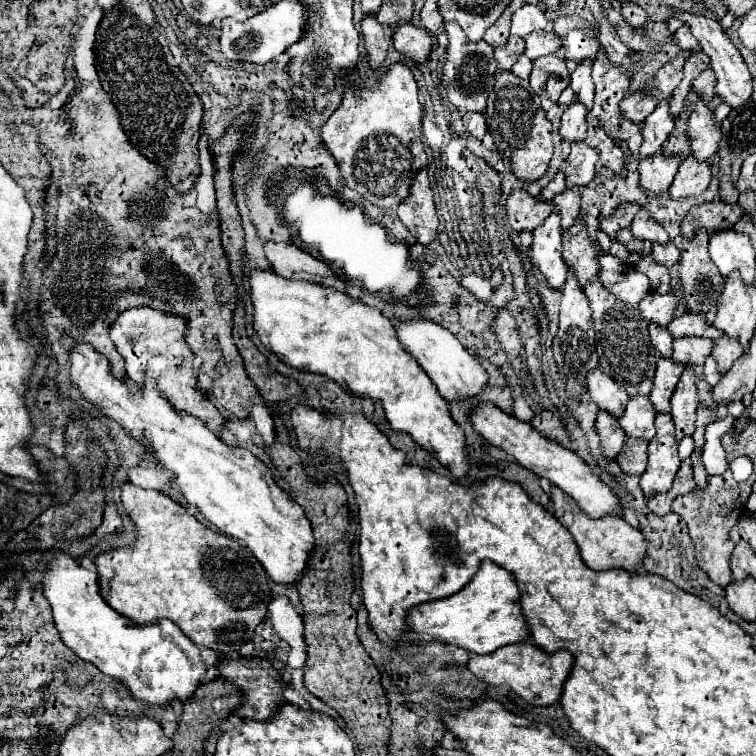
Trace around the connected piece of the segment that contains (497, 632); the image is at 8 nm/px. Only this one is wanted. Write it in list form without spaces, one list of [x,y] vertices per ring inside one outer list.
[[[489,560],[483,562],[483,570],[479,570],[463,590],[443,600],[425,602],[407,610],[405,622],[415,634],[429,634],[431,638],[465,648],[473,654],[491,654],[505,644],[515,644],[529,636],[513,576]]]

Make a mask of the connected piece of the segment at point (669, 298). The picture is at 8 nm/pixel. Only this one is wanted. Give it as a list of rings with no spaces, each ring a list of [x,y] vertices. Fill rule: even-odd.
[[[649,294],[641,304],[639,304],[639,312],[643,316],[643,320],[647,324],[659,324],[659,326],[667,326],[673,320],[673,312],[677,306],[679,298],[673,294]]]

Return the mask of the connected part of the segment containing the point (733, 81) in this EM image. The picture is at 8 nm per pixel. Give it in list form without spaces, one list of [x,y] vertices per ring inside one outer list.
[[[675,10],[671,12],[671,18],[677,18],[681,20],[683,24],[687,24],[691,28],[691,34],[695,34],[695,38],[699,40],[699,48],[701,52],[705,52],[709,58],[711,58],[711,68],[717,76],[717,84],[715,84],[715,94],[721,98],[723,104],[729,104],[733,110],[747,104],[749,98],[751,98],[751,92],[753,92],[753,86],[751,86],[751,74],[747,70],[747,64],[745,60],[741,58],[739,50],[733,46],[733,42],[727,38],[727,34],[721,30],[719,22],[713,20],[713,18],[707,18],[703,14],[691,14],[691,12],[681,12],[681,10]]]

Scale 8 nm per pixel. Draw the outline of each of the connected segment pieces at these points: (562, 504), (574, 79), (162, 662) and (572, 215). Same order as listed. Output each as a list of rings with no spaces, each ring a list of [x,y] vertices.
[[[551,484],[549,502],[551,502],[553,510],[555,510],[555,518],[571,532],[571,536],[575,538],[575,542],[579,546],[583,562],[591,570],[625,568],[629,572],[635,572],[635,568],[643,560],[645,548],[647,548],[647,542],[645,542],[645,538],[643,538],[643,534],[639,530],[635,530],[631,524],[627,524],[619,516],[601,516],[601,518],[587,516],[577,506],[577,502],[571,496],[567,496],[563,490],[559,490],[555,484]]]
[[[585,60],[577,66],[577,70],[571,74],[571,88],[577,94],[577,98],[587,106],[587,110],[591,108],[591,104],[587,102],[587,92],[593,98],[593,80],[591,80],[591,60]]]
[[[63,550],[55,552],[47,564],[43,596],[53,608],[55,628],[63,642],[81,660],[95,664],[103,674],[119,678],[135,698],[147,704],[167,704],[171,698],[191,698],[199,686],[199,678],[207,672],[199,646],[195,646],[171,620],[135,626],[101,598],[97,574],[83,568],[79,560]]]
[[[569,188],[561,194],[557,194],[553,198],[553,204],[557,206],[559,210],[559,216],[561,216],[561,228],[563,230],[569,230],[577,216],[579,216],[579,206],[581,206],[581,196],[579,196],[579,188]]]

